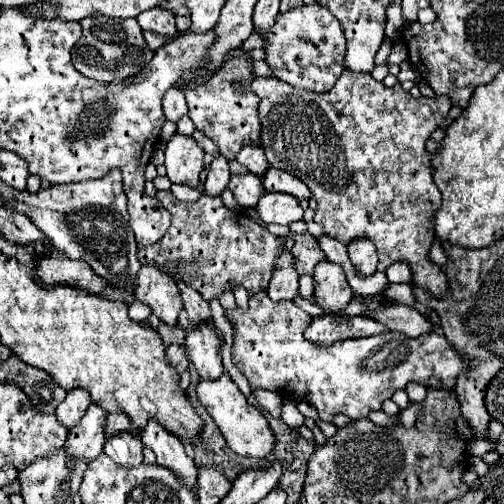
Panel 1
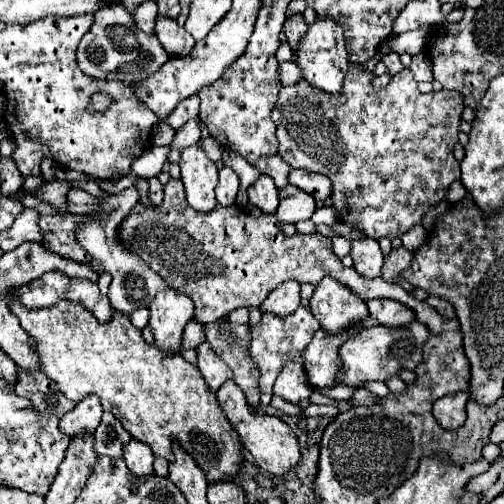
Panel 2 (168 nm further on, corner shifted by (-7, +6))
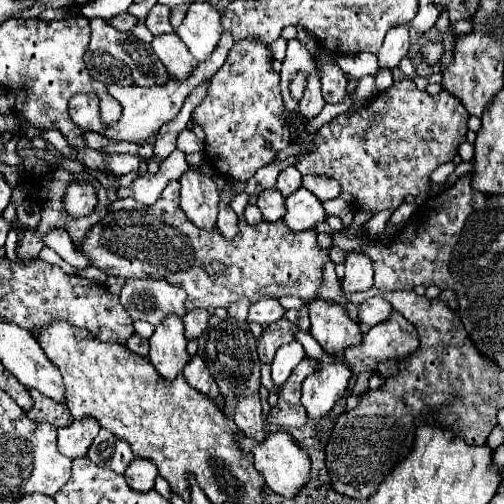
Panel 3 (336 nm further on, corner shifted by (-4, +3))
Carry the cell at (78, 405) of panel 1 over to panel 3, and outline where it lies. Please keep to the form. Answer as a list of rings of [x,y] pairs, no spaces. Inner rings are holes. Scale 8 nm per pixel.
[[[83,417],[81,421],[73,421],[67,427],[59,427],[59,451],[69,459],[87,455],[87,449],[93,443],[99,429],[101,427],[91,417]]]

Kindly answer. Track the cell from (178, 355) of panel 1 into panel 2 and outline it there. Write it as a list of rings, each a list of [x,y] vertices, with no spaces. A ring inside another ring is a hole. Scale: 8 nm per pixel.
[[[190,320],[186,324],[186,330],[184,330],[184,338],[182,338],[182,348],[196,348],[198,344],[202,344],[206,340],[206,334],[204,334],[204,324],[196,322],[196,320]]]

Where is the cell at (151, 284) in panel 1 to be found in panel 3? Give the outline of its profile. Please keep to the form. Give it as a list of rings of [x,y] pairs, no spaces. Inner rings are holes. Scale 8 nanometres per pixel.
[[[169,313],[169,317],[165,317],[165,321],[161,321],[161,325],[155,327],[155,333],[149,341],[149,359],[155,365],[157,373],[165,379],[173,379],[175,375],[179,375],[185,363],[189,361],[183,319],[173,317],[173,313]]]

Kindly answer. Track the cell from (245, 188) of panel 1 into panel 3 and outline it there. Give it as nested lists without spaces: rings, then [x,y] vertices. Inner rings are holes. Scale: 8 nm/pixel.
[[[265,189],[257,195],[257,207],[265,221],[277,221],[285,215],[285,199],[277,189]]]

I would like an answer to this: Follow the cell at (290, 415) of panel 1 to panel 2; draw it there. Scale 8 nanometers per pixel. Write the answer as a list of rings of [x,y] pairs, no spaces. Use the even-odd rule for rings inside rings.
[[[290,360],[280,370],[280,374],[274,382],[274,394],[282,396],[286,402],[296,404],[300,400],[308,400],[310,392],[312,392],[312,388],[308,384],[308,378],[306,378],[302,364],[296,364],[296,362]]]

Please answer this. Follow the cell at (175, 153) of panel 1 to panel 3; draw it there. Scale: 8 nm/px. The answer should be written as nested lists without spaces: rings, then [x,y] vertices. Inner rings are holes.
[[[189,167],[181,179],[181,209],[187,219],[201,229],[213,229],[217,219],[219,191],[215,181],[195,167]]]

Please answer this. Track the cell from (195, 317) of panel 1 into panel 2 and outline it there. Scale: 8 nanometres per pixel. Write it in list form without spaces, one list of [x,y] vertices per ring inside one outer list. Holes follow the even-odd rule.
[[[216,320],[210,324],[204,324],[208,344],[216,352],[220,360],[226,362],[226,366],[234,374],[234,382],[240,386],[240,390],[246,394],[248,406],[256,410],[260,406],[260,388],[258,378],[260,370],[256,362],[250,358],[250,326],[236,326],[228,324],[226,320]]]

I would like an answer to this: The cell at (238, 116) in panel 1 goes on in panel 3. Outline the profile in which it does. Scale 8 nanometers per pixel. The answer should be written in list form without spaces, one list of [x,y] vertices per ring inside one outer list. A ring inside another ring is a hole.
[[[247,37],[233,45],[225,65],[209,79],[209,89],[201,105],[193,111],[193,121],[199,123],[205,131],[205,153],[209,161],[217,167],[219,173],[229,175],[239,181],[247,181],[257,169],[271,163],[275,153],[285,149],[289,139],[289,129],[281,125],[281,113],[283,113],[283,99],[279,91],[279,73],[273,71],[273,55],[269,45]]]

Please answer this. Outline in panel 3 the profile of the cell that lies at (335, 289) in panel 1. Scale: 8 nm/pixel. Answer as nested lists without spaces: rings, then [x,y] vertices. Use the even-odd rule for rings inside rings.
[[[313,299],[307,303],[307,309],[311,319],[309,333],[321,343],[325,353],[333,355],[361,343],[361,327],[345,313],[343,305],[327,299]]]

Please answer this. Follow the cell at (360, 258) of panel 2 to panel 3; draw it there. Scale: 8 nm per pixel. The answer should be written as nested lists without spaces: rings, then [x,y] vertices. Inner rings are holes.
[[[349,251],[345,255],[345,277],[343,277],[343,289],[347,293],[353,291],[367,291],[373,287],[373,267],[369,257],[361,251]]]

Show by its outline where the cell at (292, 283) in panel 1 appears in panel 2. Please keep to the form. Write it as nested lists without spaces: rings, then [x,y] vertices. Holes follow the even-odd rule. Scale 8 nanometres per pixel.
[[[282,282],[260,304],[260,312],[270,312],[270,314],[284,318],[284,316],[292,314],[298,306],[300,306],[300,284],[298,282]]]

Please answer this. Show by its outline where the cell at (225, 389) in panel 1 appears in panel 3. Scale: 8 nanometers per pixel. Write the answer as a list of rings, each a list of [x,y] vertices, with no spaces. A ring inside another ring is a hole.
[[[275,431],[275,433],[269,433],[265,437],[263,443],[255,443],[251,441],[249,437],[245,437],[243,433],[237,433],[237,443],[251,451],[253,453],[253,459],[255,459],[255,469],[263,475],[267,487],[279,495],[285,495],[285,497],[293,497],[293,493],[297,493],[307,481],[309,481],[309,457],[307,453],[295,443],[295,439],[287,433],[287,431]]]

